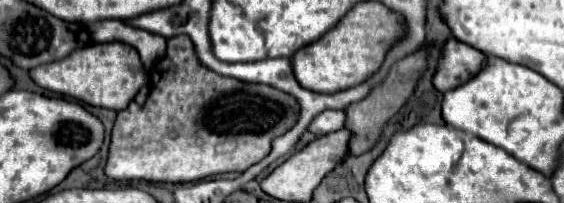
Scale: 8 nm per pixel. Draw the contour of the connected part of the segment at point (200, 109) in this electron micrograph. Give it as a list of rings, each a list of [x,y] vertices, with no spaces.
[[[178,35],[178,37],[168,39],[166,55],[152,69],[152,75],[150,77],[154,77],[154,79],[152,79],[152,91],[150,91],[146,103],[144,105],[138,105],[136,101],[132,101],[124,111],[118,111],[118,115],[116,115],[116,121],[114,121],[114,127],[112,127],[112,141],[110,141],[108,161],[104,165],[104,175],[110,177],[110,179],[116,179],[116,181],[144,179],[144,181],[162,181],[162,183],[190,183],[190,181],[198,181],[198,179],[204,179],[204,177],[210,177],[210,175],[218,175],[218,173],[230,173],[230,171],[242,173],[250,165],[258,163],[264,155],[268,155],[272,139],[278,137],[278,135],[282,135],[282,133],[286,133],[296,123],[296,117],[298,117],[298,103],[296,103],[294,97],[286,95],[286,93],[282,93],[282,91],[278,91],[274,87],[268,87],[268,85],[246,83],[246,81],[238,81],[238,79],[232,79],[232,77],[222,77],[222,75],[218,75],[218,73],[202,67],[198,63],[198,59],[196,59],[192,41],[186,35]]]

